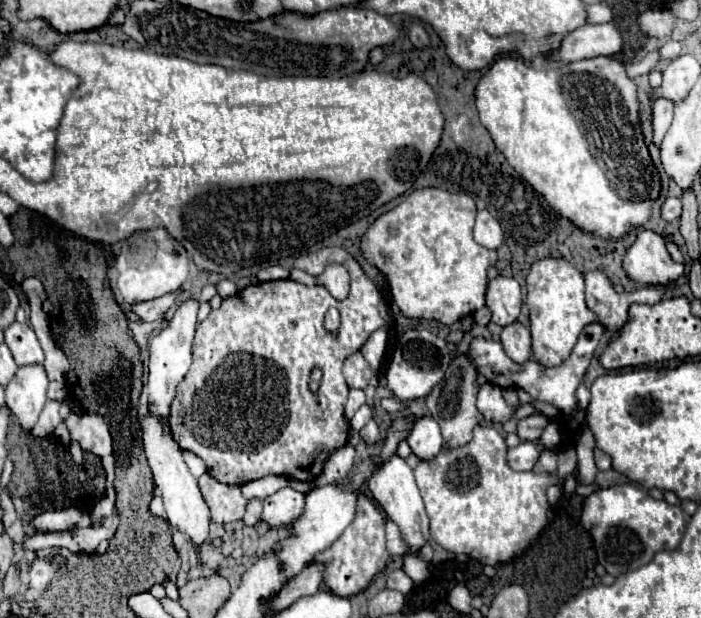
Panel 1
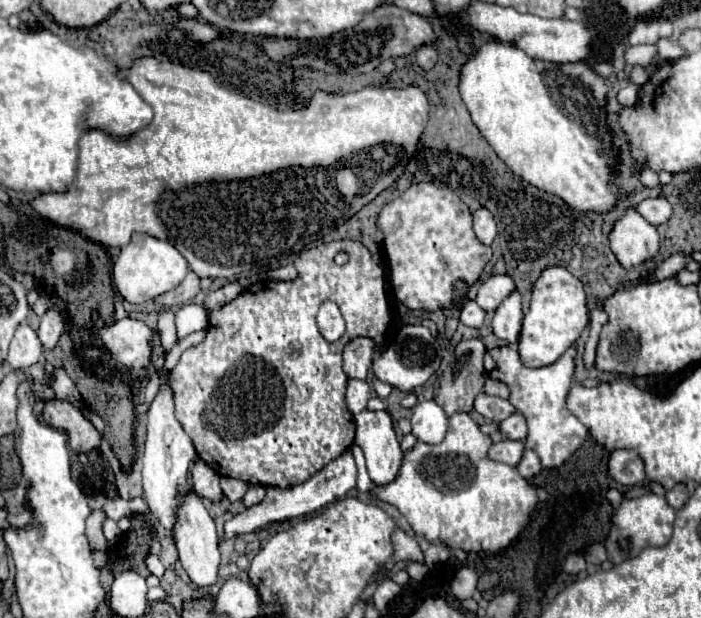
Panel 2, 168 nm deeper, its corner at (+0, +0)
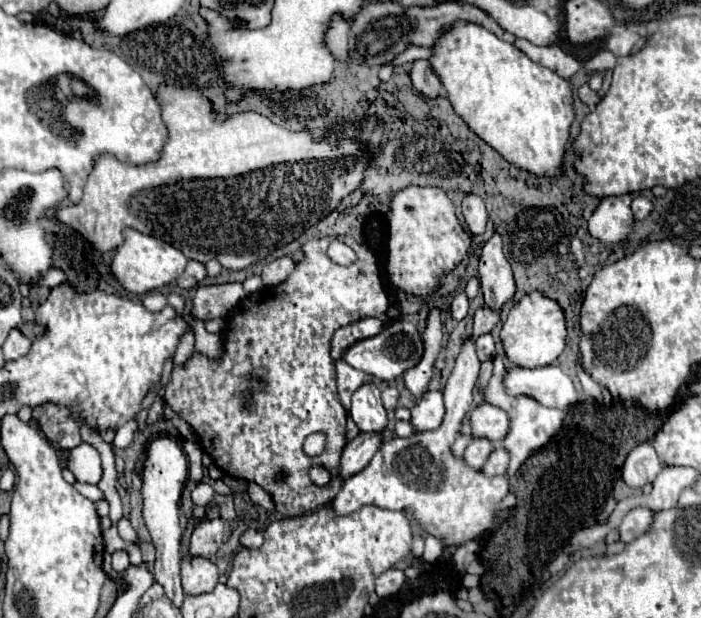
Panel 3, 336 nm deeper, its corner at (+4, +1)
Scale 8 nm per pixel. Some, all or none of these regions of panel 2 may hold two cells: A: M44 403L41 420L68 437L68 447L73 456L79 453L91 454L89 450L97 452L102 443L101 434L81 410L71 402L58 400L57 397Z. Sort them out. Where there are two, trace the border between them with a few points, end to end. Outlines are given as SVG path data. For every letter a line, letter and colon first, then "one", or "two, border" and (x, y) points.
A: one

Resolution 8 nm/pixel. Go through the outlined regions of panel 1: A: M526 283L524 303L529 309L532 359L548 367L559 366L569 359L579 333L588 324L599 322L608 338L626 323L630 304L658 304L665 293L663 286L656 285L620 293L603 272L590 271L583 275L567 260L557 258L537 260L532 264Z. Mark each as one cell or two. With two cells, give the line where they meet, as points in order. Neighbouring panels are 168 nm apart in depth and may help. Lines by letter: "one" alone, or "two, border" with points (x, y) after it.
A: two, border (584, 275), (584, 302), (596, 316), (597, 320)

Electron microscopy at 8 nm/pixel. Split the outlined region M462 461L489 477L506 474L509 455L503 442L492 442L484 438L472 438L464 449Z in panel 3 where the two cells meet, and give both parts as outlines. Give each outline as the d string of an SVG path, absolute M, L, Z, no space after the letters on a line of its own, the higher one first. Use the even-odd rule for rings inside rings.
M472 438L467 447L464 449L462 461L465 465L475 470L480 470L485 465L489 454L494 449L494 442L484 438Z
M494 442L494 449L480 471L489 477L503 475L508 470L508 463L509 455L504 449L503 442Z

